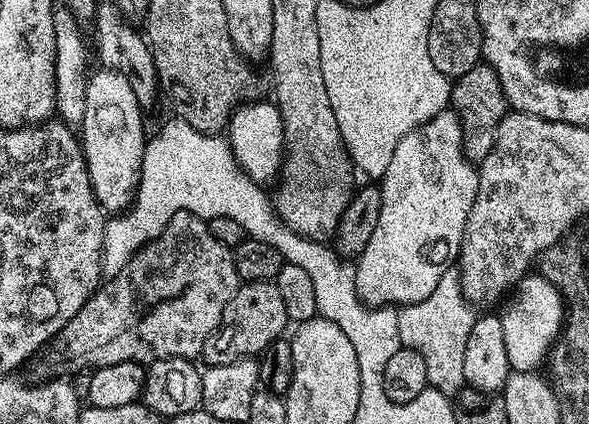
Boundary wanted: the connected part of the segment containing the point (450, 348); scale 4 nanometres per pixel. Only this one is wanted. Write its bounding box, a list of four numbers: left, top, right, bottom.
[397,269,477,397]

